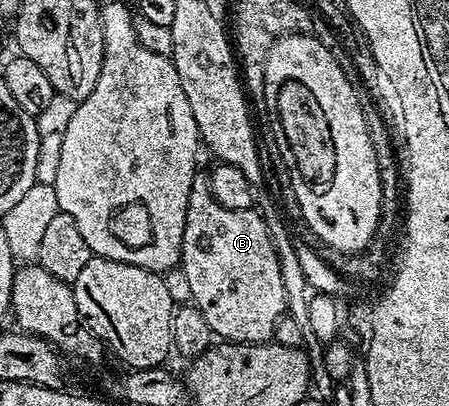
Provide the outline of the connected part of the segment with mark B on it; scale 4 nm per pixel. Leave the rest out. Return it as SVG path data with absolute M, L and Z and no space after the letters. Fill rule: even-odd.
M195 178L188 194L180 266L189 281L193 307L204 314L204 322L208 322L211 333L223 341L231 344L263 344L273 337L278 321L287 315L280 258L272 246L263 213L253 207L228 210L213 197L209 183L202 178Z

